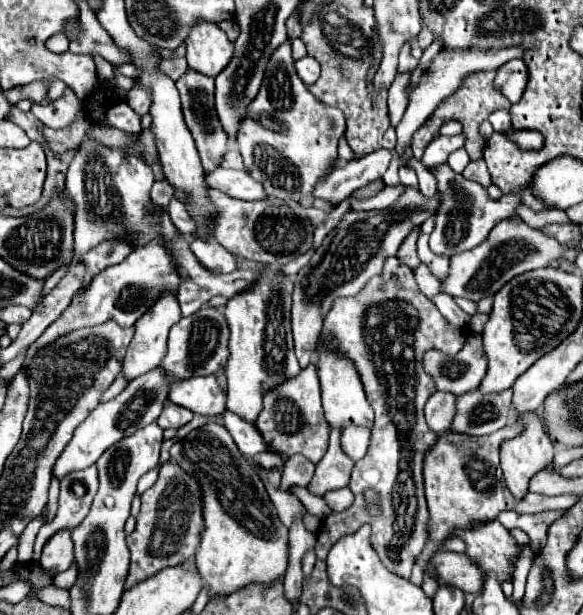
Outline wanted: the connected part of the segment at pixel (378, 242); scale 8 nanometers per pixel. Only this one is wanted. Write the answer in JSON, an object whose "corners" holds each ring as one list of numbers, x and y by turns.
{"corners":[[405,187,401,197,385,211,351,211,343,221,325,237,323,245,313,253,311,261,295,275,293,287,293,307,291,307,291,329,295,341,295,355,305,369,315,351,323,329,323,319,337,297,347,297,359,293,365,283,383,271,387,257,397,255,401,243,411,231,421,229,421,225,433,217,439,209,439,197,425,197,417,187]]}

